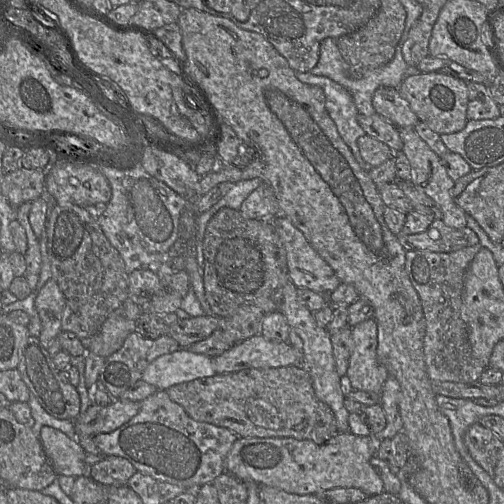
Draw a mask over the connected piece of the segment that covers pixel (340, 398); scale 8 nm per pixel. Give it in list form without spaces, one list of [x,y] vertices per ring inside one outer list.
[[[289,280],[283,288],[283,301],[280,307],[289,326],[289,343],[299,352],[300,366],[309,374],[316,397],[332,409],[338,432],[349,431],[350,413],[344,406],[346,384],[335,367],[330,333],[317,324],[314,314],[299,298],[297,290],[294,283]]]

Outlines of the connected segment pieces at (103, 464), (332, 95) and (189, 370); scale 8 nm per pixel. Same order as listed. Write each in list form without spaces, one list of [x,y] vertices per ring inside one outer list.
[[[114,455],[103,456],[87,470],[93,480],[109,488],[127,485],[135,472],[136,469],[130,461]]]
[[[296,72],[296,77],[305,84],[319,86],[323,89],[329,116],[354,158],[359,161],[361,168],[369,173],[372,167],[364,161],[358,147],[358,139],[366,133],[358,122],[359,112],[351,93],[324,76],[316,76],[310,72]]]
[[[181,348],[151,362],[144,370],[142,380],[158,390],[167,390],[176,384],[210,377],[216,374],[212,358]]]

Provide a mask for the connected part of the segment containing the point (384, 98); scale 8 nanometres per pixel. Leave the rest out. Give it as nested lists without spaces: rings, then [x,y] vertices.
[[[387,86],[378,88],[373,95],[373,107],[376,113],[397,128],[414,128],[419,121],[398,88]]]

